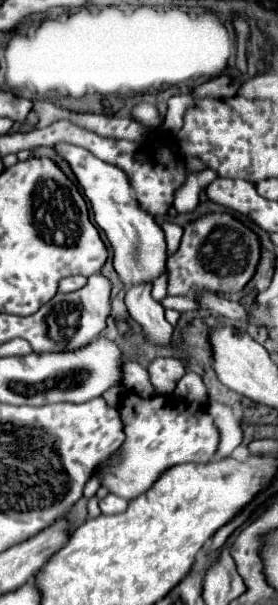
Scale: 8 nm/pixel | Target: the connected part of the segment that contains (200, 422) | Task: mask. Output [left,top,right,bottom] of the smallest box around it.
[97,392,221,500]

